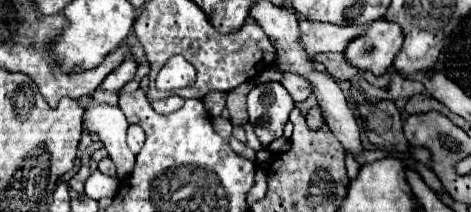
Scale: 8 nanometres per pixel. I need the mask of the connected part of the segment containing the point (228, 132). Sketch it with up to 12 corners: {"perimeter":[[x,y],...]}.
{"perimeter":[[228,118],[213,119],[215,131],[225,140],[232,136],[233,126]]}

